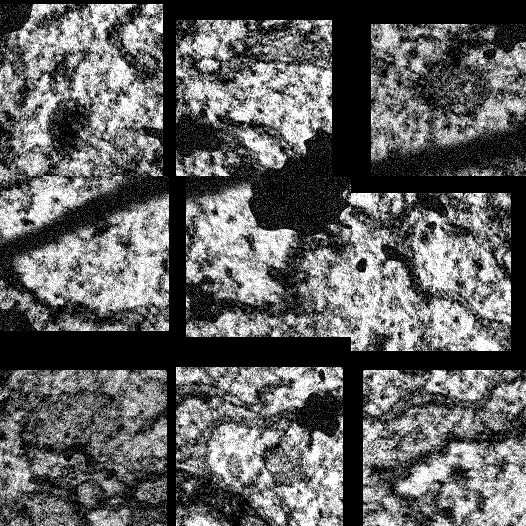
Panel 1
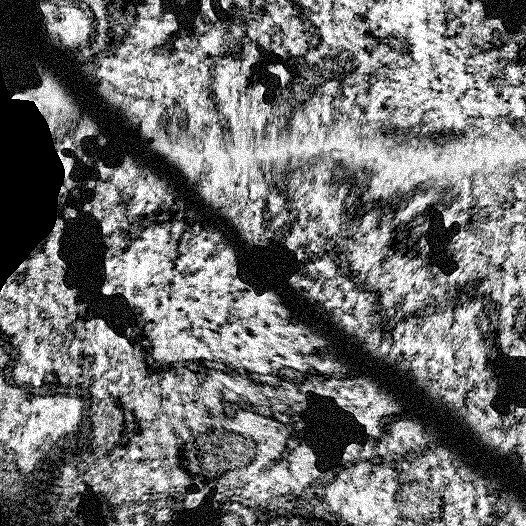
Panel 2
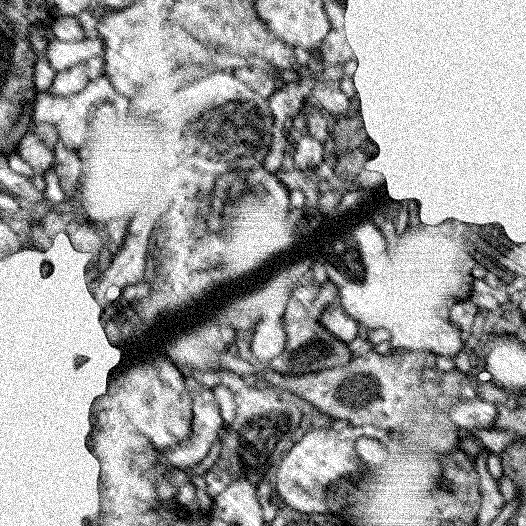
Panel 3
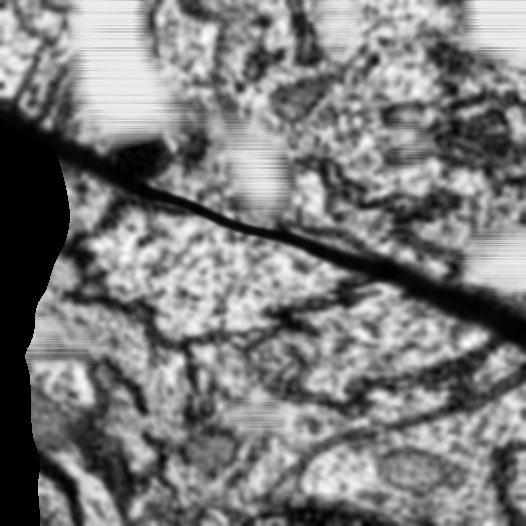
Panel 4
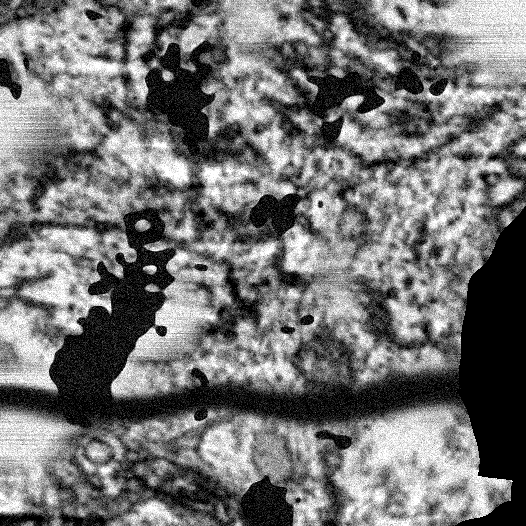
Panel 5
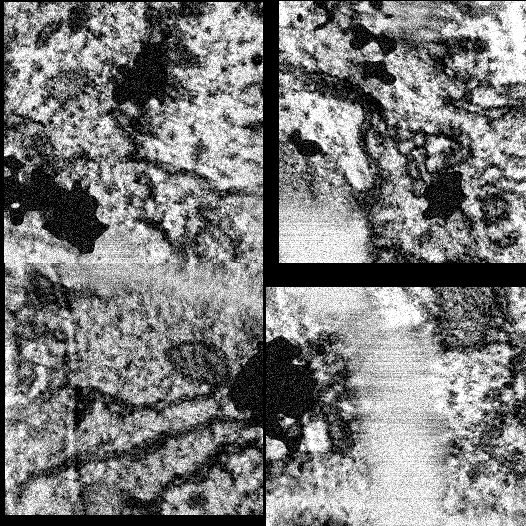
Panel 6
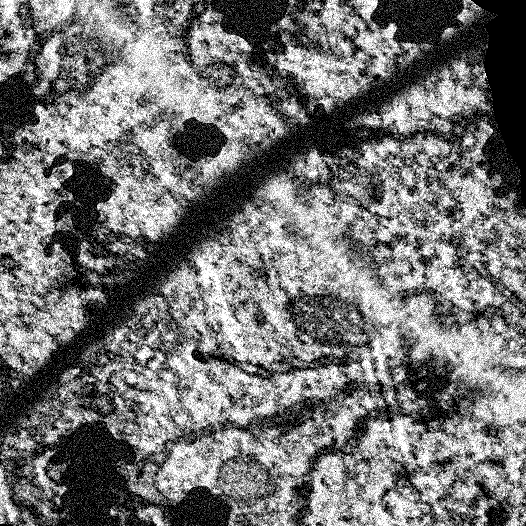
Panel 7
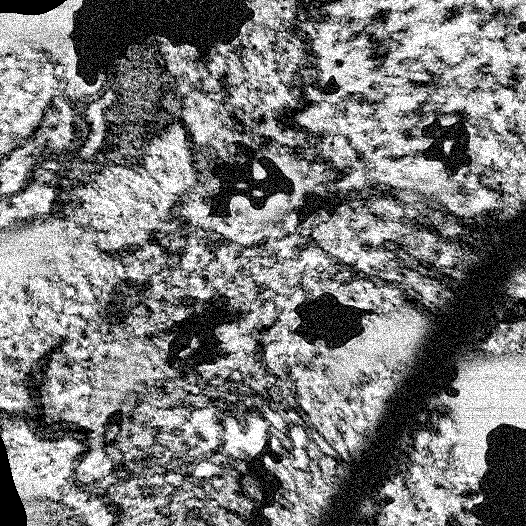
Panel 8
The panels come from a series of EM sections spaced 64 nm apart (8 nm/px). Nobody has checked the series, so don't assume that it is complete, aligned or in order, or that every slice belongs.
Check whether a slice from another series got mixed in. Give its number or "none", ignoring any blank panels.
3

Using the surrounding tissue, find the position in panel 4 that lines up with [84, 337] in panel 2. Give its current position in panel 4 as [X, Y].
[69, 318]

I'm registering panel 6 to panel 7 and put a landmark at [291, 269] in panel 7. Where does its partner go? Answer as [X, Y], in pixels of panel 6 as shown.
[168, 311]

